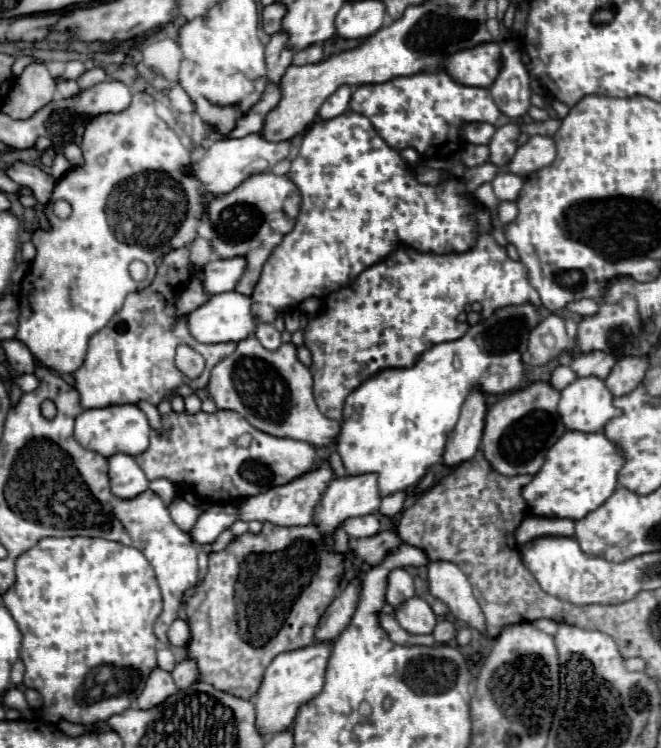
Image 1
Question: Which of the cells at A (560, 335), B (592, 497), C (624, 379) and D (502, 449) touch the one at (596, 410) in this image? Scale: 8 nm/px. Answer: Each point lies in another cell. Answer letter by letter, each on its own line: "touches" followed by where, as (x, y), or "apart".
A: apart
B: touches (583, 432)
C: touches (608, 389)
D: touches (558, 413)

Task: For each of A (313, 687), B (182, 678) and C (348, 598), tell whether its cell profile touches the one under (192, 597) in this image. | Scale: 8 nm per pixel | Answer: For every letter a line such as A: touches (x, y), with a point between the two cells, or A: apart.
A: touches (272, 661)
B: touches (196, 662)
C: touches (319, 619)

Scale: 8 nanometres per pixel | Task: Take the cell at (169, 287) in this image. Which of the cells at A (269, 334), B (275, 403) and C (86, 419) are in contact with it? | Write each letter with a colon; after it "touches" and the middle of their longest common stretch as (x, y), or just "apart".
A: apart
B: touches (218, 363)
C: touches (108, 405)

